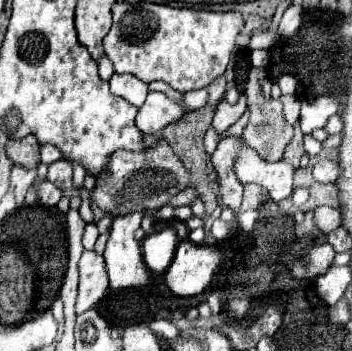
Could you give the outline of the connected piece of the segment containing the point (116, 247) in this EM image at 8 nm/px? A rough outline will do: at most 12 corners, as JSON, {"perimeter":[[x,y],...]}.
{"perimeter":[[144,213],[112,221],[104,251],[112,289],[150,283],[134,237]]}

